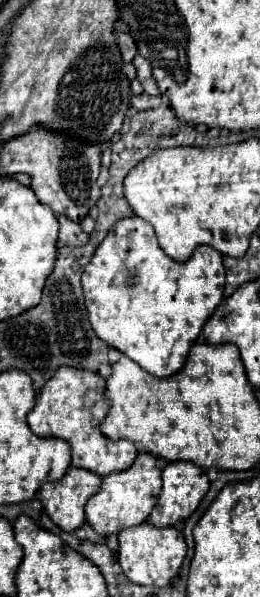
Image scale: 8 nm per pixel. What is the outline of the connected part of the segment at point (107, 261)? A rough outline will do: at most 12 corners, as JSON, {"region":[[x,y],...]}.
{"region":[[120,219],[82,275],[94,333],[154,377],[184,367],[224,299],[186,263]]}

